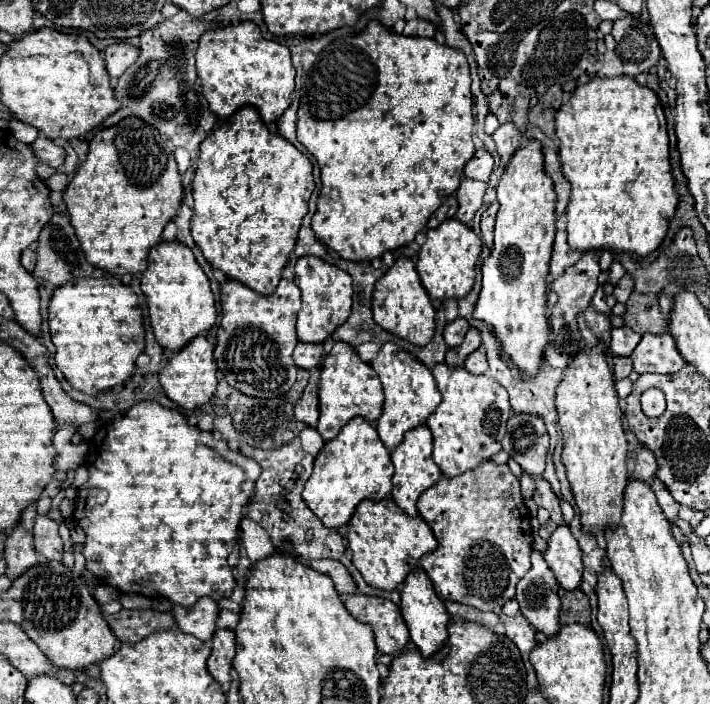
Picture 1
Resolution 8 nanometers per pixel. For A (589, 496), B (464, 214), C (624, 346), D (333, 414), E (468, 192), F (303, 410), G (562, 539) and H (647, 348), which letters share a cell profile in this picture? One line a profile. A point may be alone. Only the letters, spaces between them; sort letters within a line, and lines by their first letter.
A
B E
C
D
F
G
H

